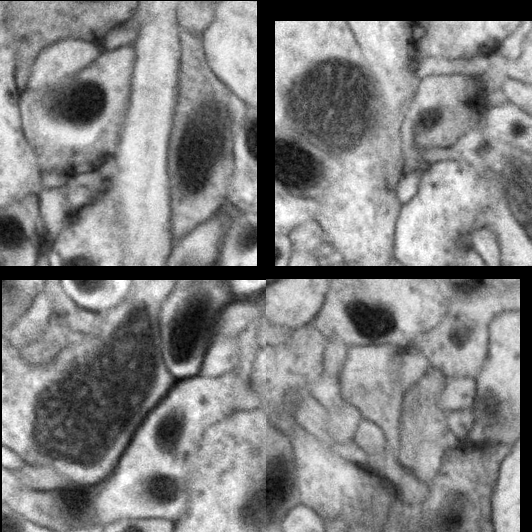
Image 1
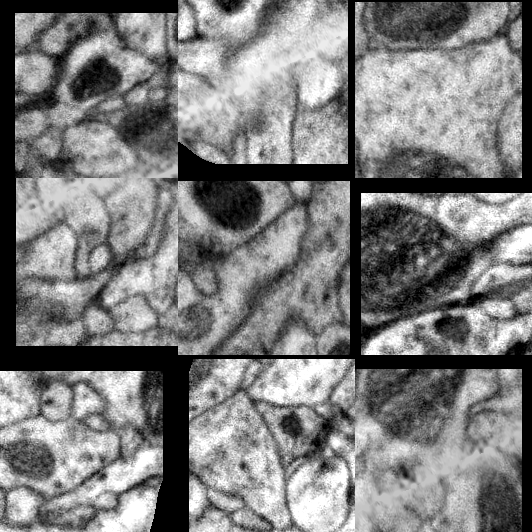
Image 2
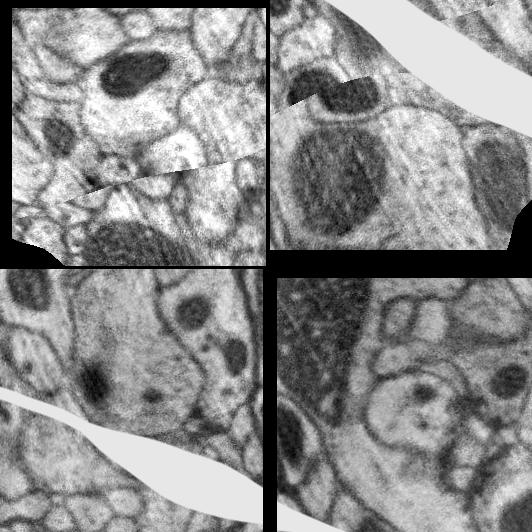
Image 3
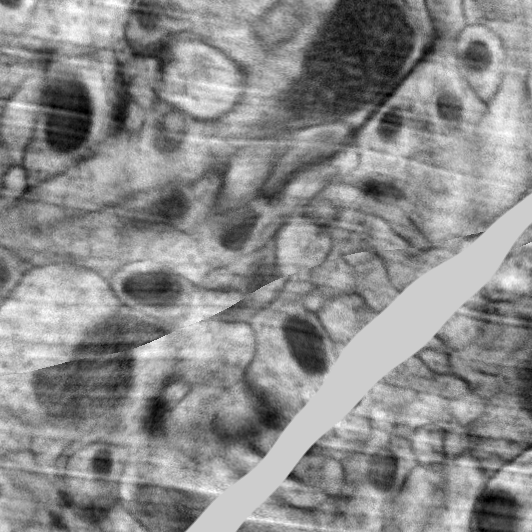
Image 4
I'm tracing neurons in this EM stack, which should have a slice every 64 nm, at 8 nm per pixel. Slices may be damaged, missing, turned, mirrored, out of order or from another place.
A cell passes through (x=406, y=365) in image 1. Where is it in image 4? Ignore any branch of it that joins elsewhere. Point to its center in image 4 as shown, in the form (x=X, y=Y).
(x=389, y=395)

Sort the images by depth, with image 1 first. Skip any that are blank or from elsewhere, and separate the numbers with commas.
1, 3, 4, 2

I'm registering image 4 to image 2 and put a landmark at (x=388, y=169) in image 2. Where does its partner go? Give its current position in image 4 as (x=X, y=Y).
(x=117, y=326)

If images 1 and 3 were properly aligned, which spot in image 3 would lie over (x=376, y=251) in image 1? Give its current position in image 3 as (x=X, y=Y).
(x=203, y=110)

